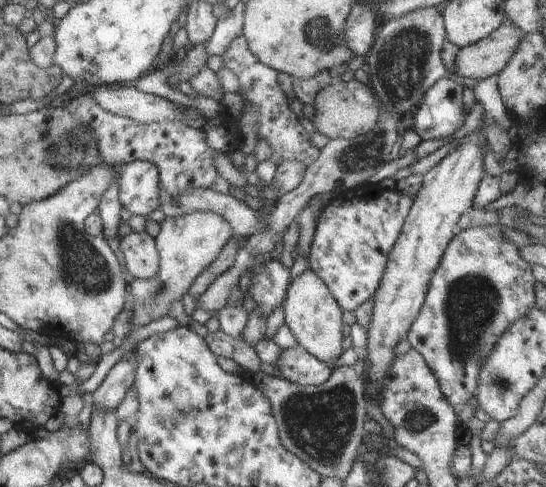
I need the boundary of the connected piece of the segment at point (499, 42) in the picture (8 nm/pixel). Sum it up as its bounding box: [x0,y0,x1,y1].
[451,18,523,80]

